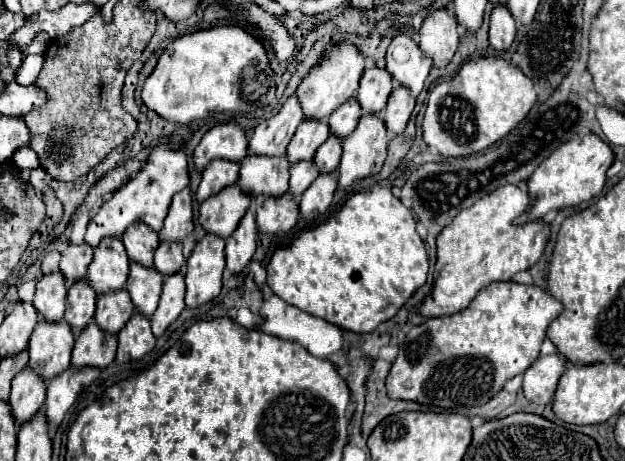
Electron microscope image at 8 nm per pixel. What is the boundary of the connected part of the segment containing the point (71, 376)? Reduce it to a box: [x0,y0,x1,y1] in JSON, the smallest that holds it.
[45,367,99,429]

